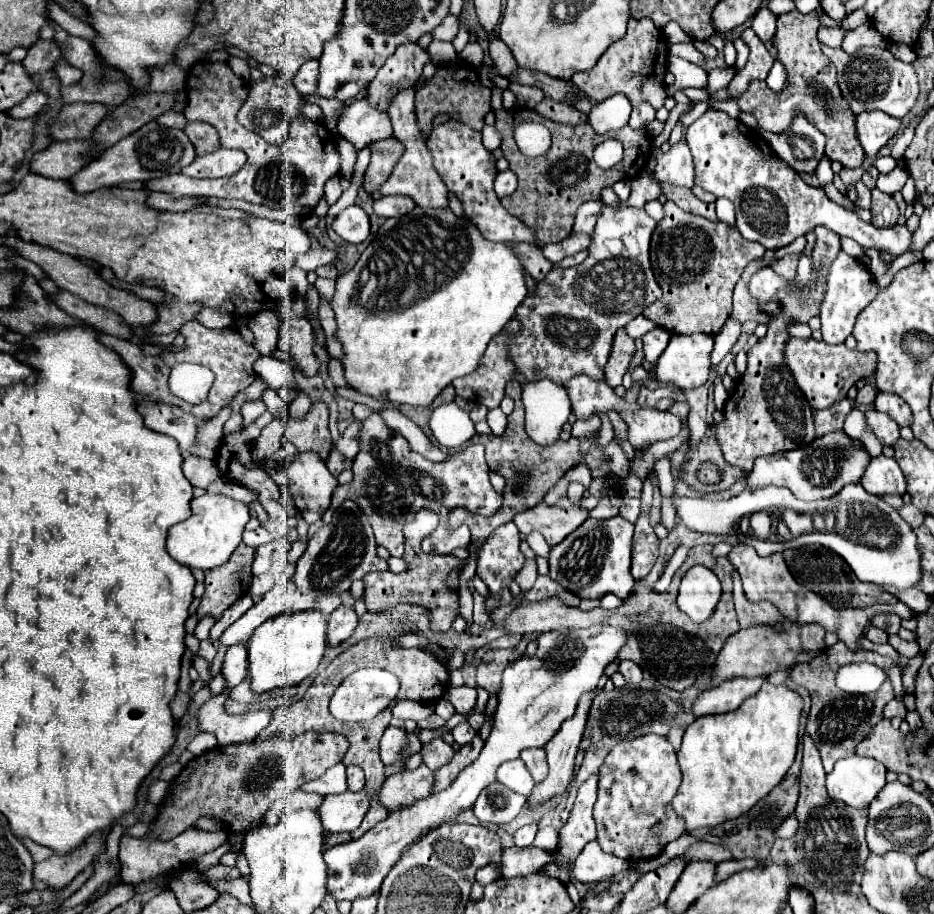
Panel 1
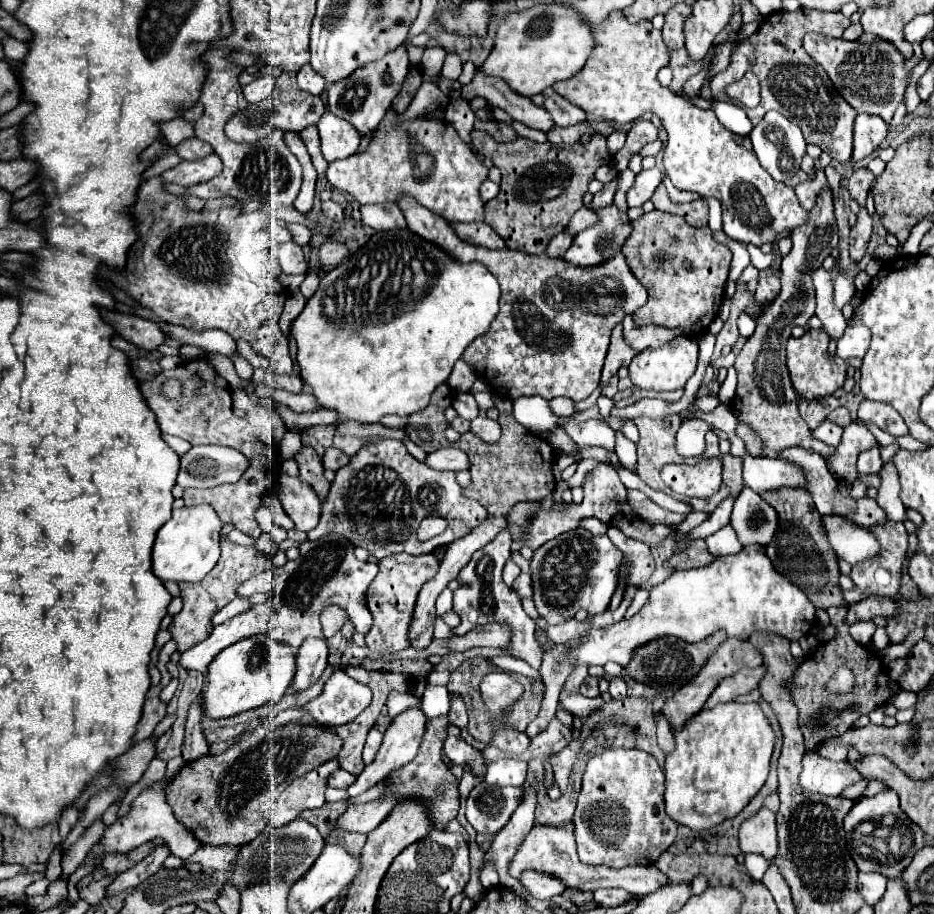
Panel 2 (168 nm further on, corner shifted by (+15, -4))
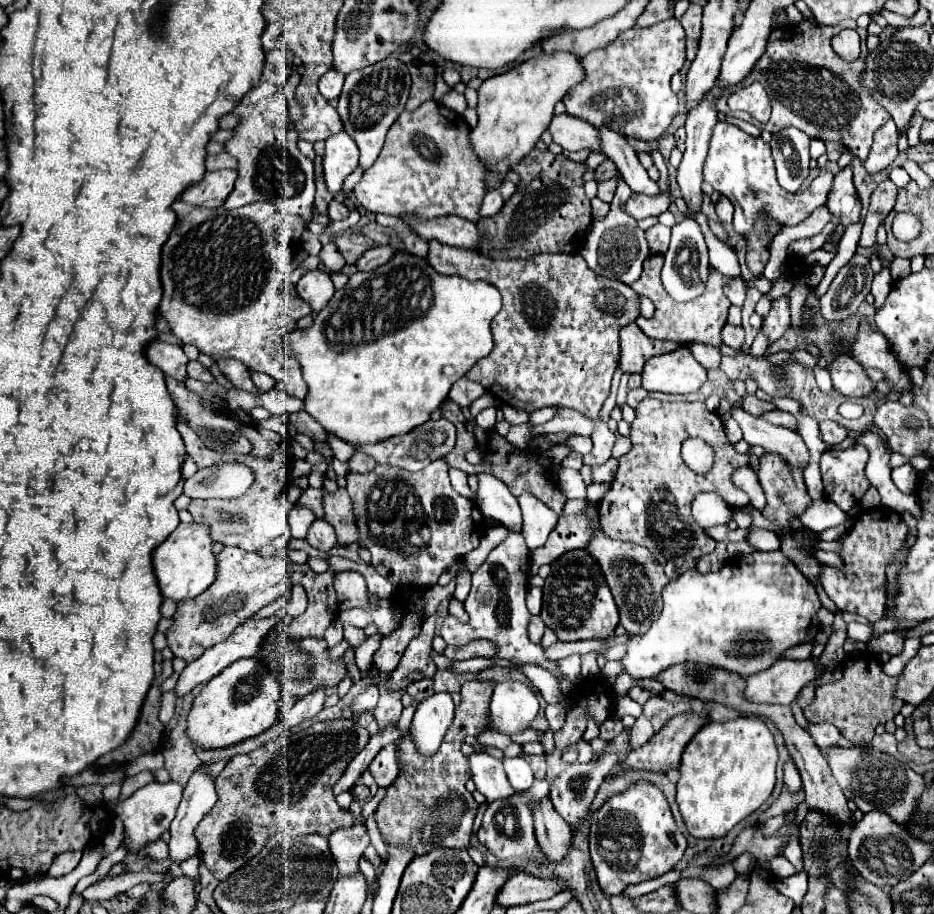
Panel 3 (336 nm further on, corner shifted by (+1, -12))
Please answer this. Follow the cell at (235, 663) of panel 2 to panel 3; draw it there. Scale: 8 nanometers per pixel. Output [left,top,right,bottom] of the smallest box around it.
[187,657,283,749]

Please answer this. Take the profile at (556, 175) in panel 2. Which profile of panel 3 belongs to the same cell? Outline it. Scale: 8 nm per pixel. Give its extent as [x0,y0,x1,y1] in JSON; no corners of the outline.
[479,149,591,257]

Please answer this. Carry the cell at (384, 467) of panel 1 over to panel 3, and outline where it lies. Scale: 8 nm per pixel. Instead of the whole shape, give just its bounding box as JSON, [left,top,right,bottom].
[347,459,483,587]

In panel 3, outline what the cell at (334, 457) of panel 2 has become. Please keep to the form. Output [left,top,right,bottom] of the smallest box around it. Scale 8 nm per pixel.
[347,451,375,473]

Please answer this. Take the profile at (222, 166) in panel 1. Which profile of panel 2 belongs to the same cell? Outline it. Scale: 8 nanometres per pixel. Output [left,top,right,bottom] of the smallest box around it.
[161,155,223,187]

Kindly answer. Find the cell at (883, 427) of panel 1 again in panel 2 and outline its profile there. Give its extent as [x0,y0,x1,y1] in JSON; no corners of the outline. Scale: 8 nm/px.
[825,421,877,483]

